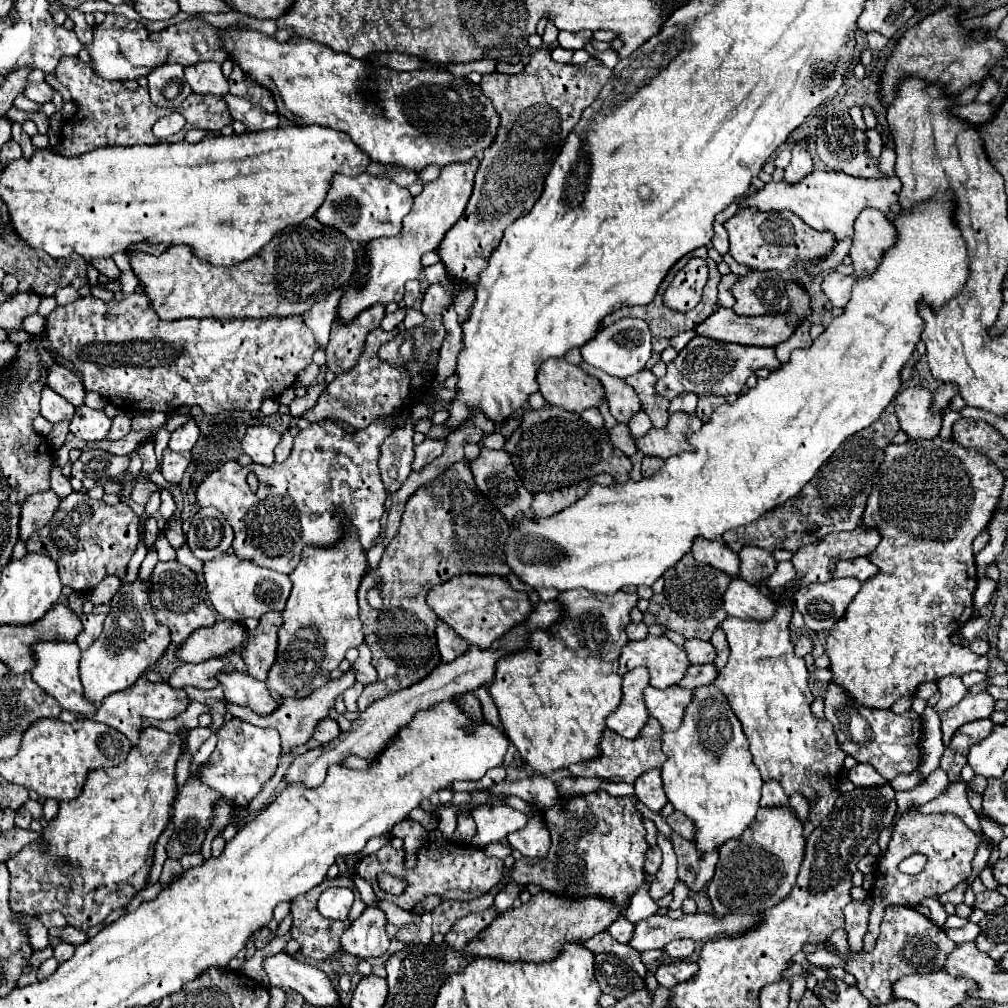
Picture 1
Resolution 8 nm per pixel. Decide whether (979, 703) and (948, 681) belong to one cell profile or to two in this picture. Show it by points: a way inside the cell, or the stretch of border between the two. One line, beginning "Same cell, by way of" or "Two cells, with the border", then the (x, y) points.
Two cells, with the border (940, 713), (945, 712), (945, 710), (948, 710), (953, 706), (956, 706), (958, 704), (958, 701), (961, 701), (967, 695), (968, 692)

